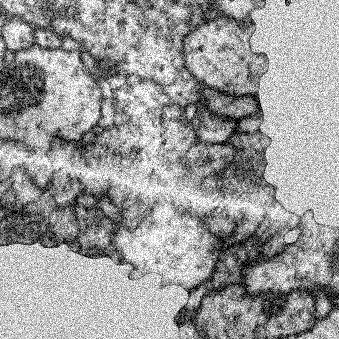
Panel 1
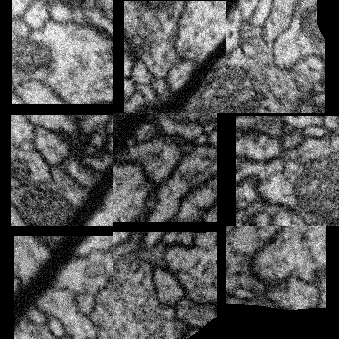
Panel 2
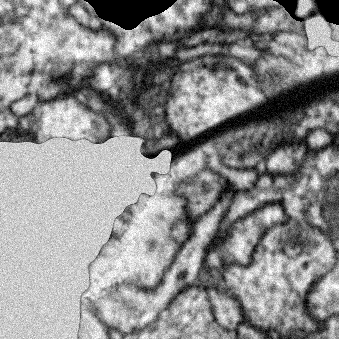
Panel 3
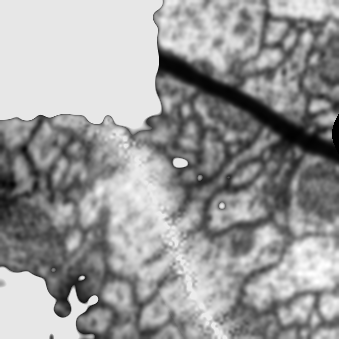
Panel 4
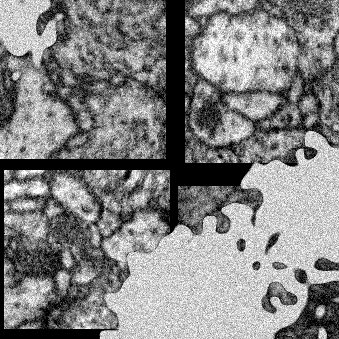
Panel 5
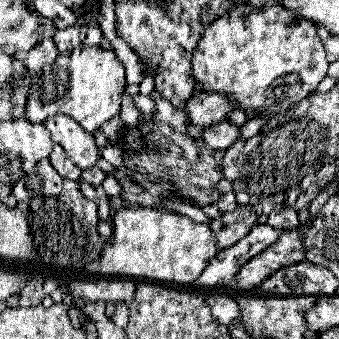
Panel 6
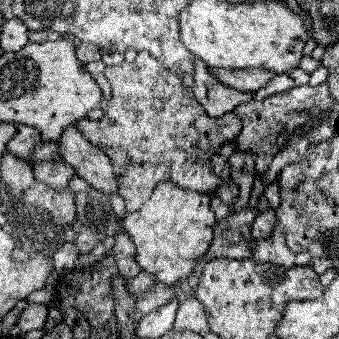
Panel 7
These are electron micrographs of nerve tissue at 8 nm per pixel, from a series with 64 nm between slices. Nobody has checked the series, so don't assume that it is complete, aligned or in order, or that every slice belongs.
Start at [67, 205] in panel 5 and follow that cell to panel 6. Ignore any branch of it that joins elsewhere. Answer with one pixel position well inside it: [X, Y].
[81, 150]

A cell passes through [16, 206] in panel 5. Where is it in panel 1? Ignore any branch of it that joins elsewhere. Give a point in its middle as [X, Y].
[64, 192]

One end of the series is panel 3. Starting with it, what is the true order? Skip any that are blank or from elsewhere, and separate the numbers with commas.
3, 2, 6, 4, 1, 7, 5

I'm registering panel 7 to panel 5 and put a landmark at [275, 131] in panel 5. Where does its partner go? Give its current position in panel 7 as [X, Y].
[277, 95]

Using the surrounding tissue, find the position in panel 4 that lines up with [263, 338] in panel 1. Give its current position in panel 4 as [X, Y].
[233, 274]

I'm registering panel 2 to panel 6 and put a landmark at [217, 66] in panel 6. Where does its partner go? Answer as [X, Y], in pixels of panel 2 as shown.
[195, 36]

